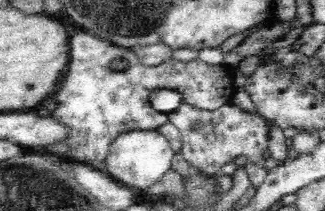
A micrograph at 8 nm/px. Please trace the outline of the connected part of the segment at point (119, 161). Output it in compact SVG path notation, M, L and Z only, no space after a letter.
M157 128L136 129L135 131L121 132L112 140L102 168L116 182L139 194L145 193L163 175L172 172L173 157L175 157L175 151L166 136Z

